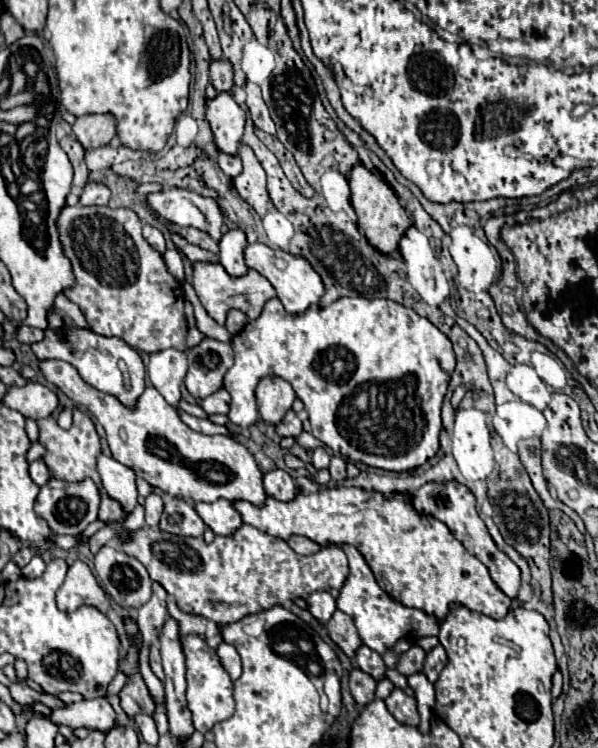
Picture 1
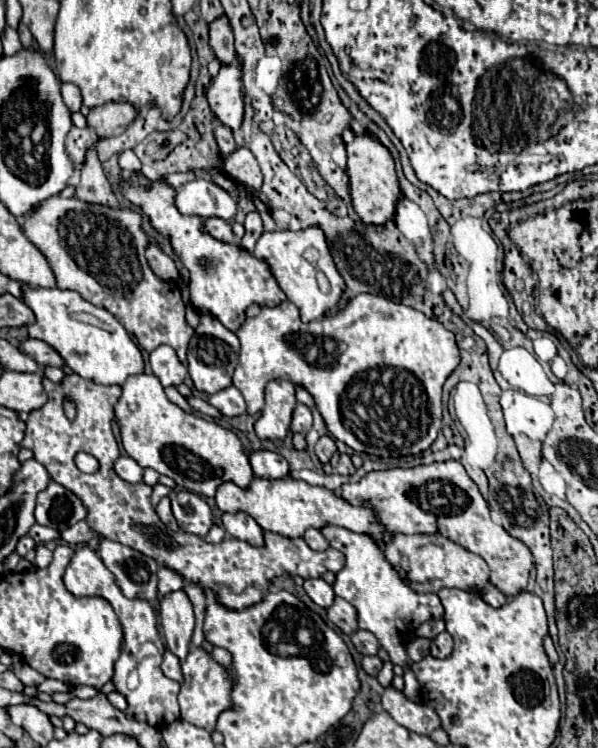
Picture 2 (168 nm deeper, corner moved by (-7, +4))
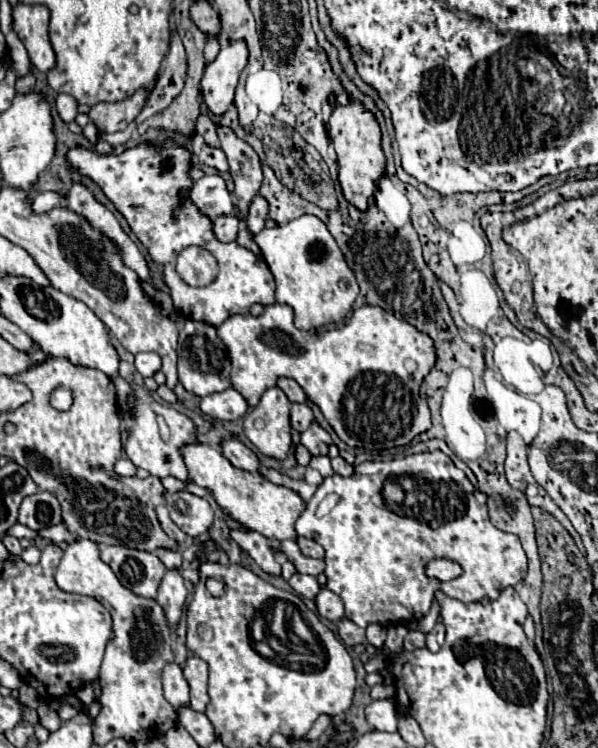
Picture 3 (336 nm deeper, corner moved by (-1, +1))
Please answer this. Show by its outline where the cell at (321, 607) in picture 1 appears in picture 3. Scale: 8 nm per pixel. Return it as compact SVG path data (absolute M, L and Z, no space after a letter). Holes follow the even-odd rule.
M295 573L295 575L289 579L289 585L291 585L299 595L303 595L305 599L315 599L315 595L319 593L319 583L317 583L317 579L311 577L311 575Z

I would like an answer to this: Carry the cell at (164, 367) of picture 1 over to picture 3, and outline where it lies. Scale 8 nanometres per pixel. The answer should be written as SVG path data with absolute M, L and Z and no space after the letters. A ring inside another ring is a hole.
M137 353L133 365L143 377L153 377L153 373L161 369L161 357L155 353Z

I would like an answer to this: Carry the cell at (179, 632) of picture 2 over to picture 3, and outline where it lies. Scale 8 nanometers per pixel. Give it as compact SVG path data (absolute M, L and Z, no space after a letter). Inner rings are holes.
M169 569L159 585L157 603L165 609L165 615L167 615L167 621L171 627L179 621L179 617L183 613L185 597L187 597L187 587L181 577L181 569Z

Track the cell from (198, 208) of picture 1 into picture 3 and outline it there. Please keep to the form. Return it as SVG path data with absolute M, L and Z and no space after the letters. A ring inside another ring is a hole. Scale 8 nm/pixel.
M219 175L201 177L193 185L189 197L201 209L201 213L207 215L209 219L233 213L231 193L227 191L227 185L225 185L225 181Z

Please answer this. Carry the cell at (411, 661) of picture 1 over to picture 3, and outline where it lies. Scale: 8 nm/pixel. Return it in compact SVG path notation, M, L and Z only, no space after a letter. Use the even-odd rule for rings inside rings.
M411 629L405 637L405 649L413 651L413 649L419 649L419 647L425 647L425 633L421 633L417 629Z

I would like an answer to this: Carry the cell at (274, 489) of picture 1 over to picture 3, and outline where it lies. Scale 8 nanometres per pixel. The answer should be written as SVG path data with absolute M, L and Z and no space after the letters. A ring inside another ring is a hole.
M223 439L221 441L221 453L223 457L227 457L237 469L243 469L243 471L257 471L259 469L259 459L257 455L245 447L241 441L237 439Z

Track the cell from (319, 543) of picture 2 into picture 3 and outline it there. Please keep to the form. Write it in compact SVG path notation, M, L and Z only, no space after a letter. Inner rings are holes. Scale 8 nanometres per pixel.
M297 537L297 545L299 545L301 553L303 553L303 555L307 555L307 557L313 557L313 559L323 559L323 557L325 557L325 551L323 551L323 547L321 547L319 543L311 541L311 539Z

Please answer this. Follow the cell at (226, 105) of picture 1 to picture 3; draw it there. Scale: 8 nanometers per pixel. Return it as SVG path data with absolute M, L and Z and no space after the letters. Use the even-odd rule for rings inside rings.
M243 39L229 43L219 51L215 61L207 63L205 75L201 79L203 99L213 115L221 115L233 103L235 87L239 83L239 75L245 69L249 59L247 45Z

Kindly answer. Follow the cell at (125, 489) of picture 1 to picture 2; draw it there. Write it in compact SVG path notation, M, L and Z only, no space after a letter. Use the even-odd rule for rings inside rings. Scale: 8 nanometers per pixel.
M119 456L115 460L115 472L125 482L131 482L131 484L143 482L143 468L133 458L129 458L129 456Z

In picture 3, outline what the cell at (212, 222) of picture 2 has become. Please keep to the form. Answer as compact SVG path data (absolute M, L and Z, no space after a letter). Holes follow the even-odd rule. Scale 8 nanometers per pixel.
M221 215L213 221L213 231L217 235L219 241L235 241L237 239L237 231L239 231L239 219L235 215Z

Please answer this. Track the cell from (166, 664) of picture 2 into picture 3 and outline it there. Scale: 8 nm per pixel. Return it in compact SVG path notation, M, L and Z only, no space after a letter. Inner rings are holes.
M177 663L165 665L163 691L165 691L165 699L175 707L175 711L179 711L181 707L185 707L189 703L189 687L187 687L187 681L183 679L183 671Z

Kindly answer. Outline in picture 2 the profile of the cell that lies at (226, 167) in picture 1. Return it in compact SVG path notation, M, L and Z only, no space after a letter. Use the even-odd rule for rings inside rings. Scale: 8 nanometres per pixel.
M217 126L215 128L215 140L219 144L219 150L223 156L229 156L231 152L237 150L237 144L235 144L235 138L233 138L233 132L225 126Z

